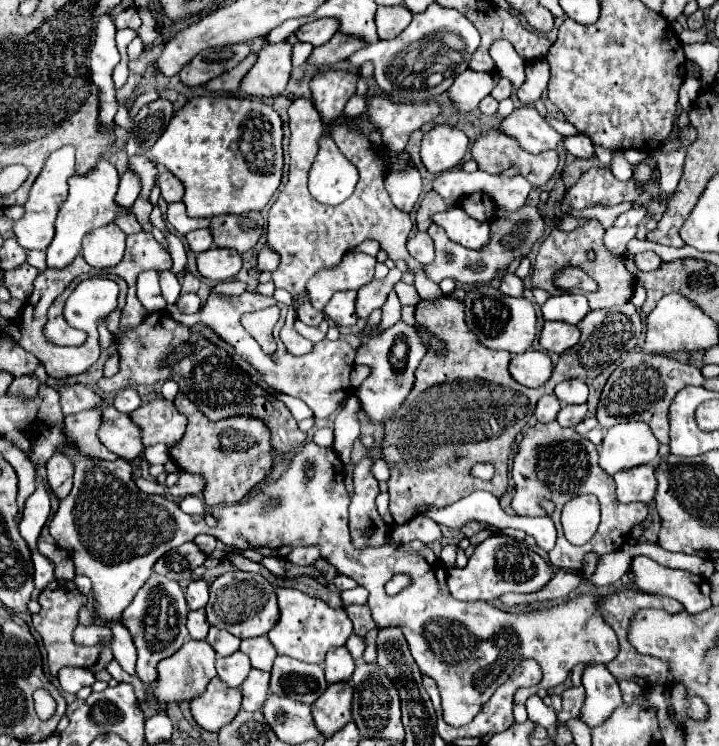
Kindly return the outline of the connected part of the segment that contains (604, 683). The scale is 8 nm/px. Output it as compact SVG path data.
M586 664L582 685L586 688L586 700L580 710L580 720L596 728L622 704L619 683L604 664Z

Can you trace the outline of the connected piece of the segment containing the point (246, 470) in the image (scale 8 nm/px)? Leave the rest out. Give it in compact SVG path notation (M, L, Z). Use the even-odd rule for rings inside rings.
M178 392L174 404L178 412L188 418L188 426L182 440L168 452L180 470L202 474L206 478L204 502L208 506L240 502L262 478L270 474L276 450L270 444L270 430L262 420L252 416L230 416L220 422L210 422L182 392Z

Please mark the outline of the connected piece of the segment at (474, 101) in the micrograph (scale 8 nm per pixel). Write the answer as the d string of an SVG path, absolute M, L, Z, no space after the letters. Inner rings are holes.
M472 70L462 72L448 88L452 106L456 108L458 114L472 112L474 108L478 108L480 100L492 92L498 80L500 80L498 74L484 74L484 72L472 72Z

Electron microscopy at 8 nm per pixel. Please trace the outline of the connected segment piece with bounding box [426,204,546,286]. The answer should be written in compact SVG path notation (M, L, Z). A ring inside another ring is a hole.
M524 204L516 212L510 212L502 206L496 206L496 218L490 220L490 240L480 250L470 250L470 248L464 248L464 246L452 242L446 236L446 232L436 224L432 224L427 232L433 240L436 256L434 262L426 266L428 276L434 282L440 282L444 278L452 278L452 280L458 280L466 286L478 286L478 284L488 284L494 278L500 278L508 270L512 260L526 258L534 250L534 246L542 240L542 236L546 232L546 224L544 224L544 218L540 216L540 210L536 206ZM446 254L452 254L454 260L446 262Z

